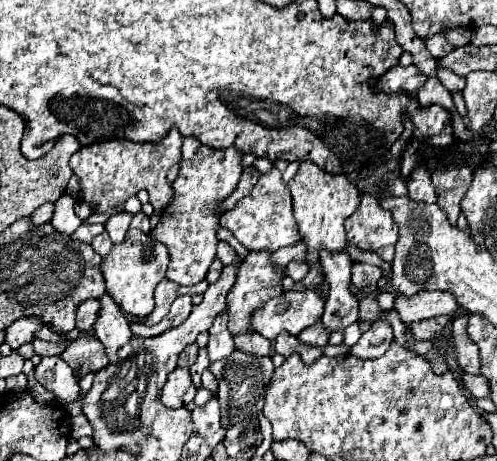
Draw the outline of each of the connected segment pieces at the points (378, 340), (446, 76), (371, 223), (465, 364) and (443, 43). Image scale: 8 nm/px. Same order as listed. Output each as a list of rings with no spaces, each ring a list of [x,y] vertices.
[[[373,322],[367,332],[361,334],[359,342],[349,348],[349,354],[367,360],[367,358],[379,358],[387,352],[389,344],[393,340],[393,330],[389,322]]]
[[[437,60],[437,78],[447,90],[463,90],[463,86],[465,86],[465,78],[457,76],[453,70],[439,66],[439,60]]]
[[[363,196],[359,208],[347,218],[345,222],[345,230],[347,230],[347,242],[363,252],[375,252],[383,246],[391,246],[397,242],[397,226],[391,218],[389,210],[383,210],[379,206],[379,200],[375,196]]]
[[[461,314],[453,320],[453,342],[455,342],[455,352],[457,352],[457,362],[459,366],[467,372],[477,376],[481,370],[481,358],[479,358],[479,348],[467,338],[467,316]]]
[[[437,34],[435,38],[427,38],[425,46],[429,48],[429,52],[431,52],[435,58],[443,58],[443,56],[447,56],[447,54],[453,50],[453,46],[451,46],[451,44],[445,40],[445,36],[441,36],[441,34]]]

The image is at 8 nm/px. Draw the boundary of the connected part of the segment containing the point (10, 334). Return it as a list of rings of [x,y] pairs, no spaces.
[[[19,318],[11,326],[7,326],[5,340],[13,350],[17,350],[21,344],[31,342],[39,328],[43,328],[43,322],[39,322],[39,318]]]

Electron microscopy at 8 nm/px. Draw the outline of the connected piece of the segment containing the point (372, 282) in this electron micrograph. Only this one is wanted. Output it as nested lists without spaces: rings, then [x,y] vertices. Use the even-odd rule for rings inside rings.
[[[353,262],[351,264],[351,282],[353,288],[361,294],[371,294],[377,288],[377,280],[381,278],[381,268],[365,264],[365,262]]]

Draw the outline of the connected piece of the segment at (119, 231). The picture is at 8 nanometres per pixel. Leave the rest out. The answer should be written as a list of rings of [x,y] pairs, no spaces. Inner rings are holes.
[[[129,212],[113,214],[113,216],[107,220],[105,230],[109,232],[113,244],[121,244],[121,242],[123,242],[123,238],[125,238],[125,234],[127,234],[127,230],[129,230],[131,220],[133,220],[133,214],[129,214]]]

